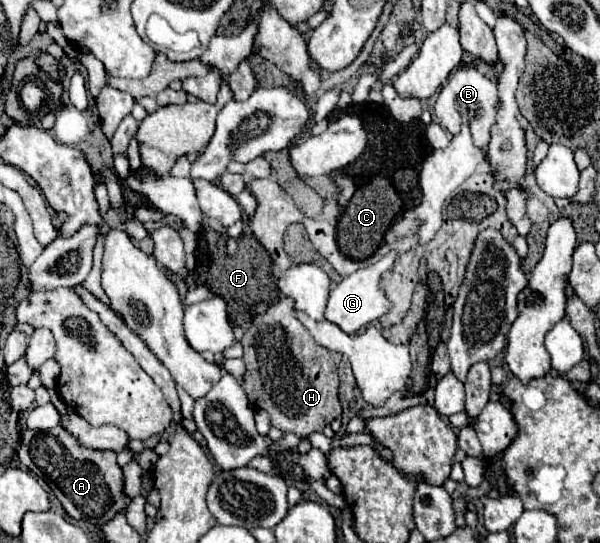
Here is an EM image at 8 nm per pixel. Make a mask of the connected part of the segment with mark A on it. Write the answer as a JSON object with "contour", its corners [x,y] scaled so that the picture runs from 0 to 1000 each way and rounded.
{"contour":[[[107,785],[87,792],[40,792],[30,843],[40,858],[60,869],[93,910],[107,939],[123,958],[140,958],[160,969],[180,961],[193,943],[210,939],[217,917],[203,910],[203,862],[193,855],[193,832],[140,825]]]}

